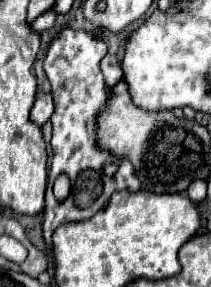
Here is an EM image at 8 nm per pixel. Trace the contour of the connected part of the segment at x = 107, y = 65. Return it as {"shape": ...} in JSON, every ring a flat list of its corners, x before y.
{"shape":[[105,55,101,61,101,71,105,75,105,83,109,89,113,89,121,79,123,79,123,69,121,61,115,55]]}

